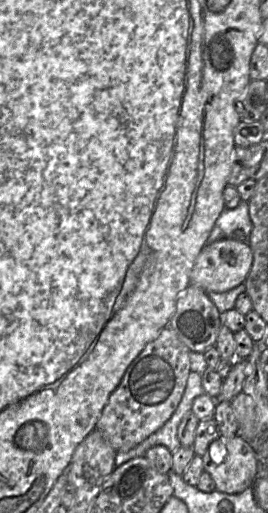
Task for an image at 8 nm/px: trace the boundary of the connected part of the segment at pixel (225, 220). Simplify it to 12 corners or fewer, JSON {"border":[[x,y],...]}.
{"border":[[248,203],[222,211],[207,244],[242,230],[249,240],[252,222]]}

